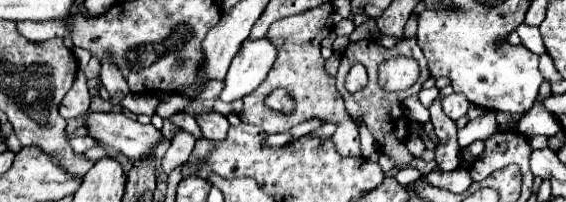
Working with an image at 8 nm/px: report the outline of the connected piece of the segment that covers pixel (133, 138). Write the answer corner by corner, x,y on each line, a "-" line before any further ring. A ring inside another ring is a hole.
91,113
87,117
87,127
93,139
107,143
133,161
151,157
155,149
165,143
163,133
151,123
141,125
123,113

